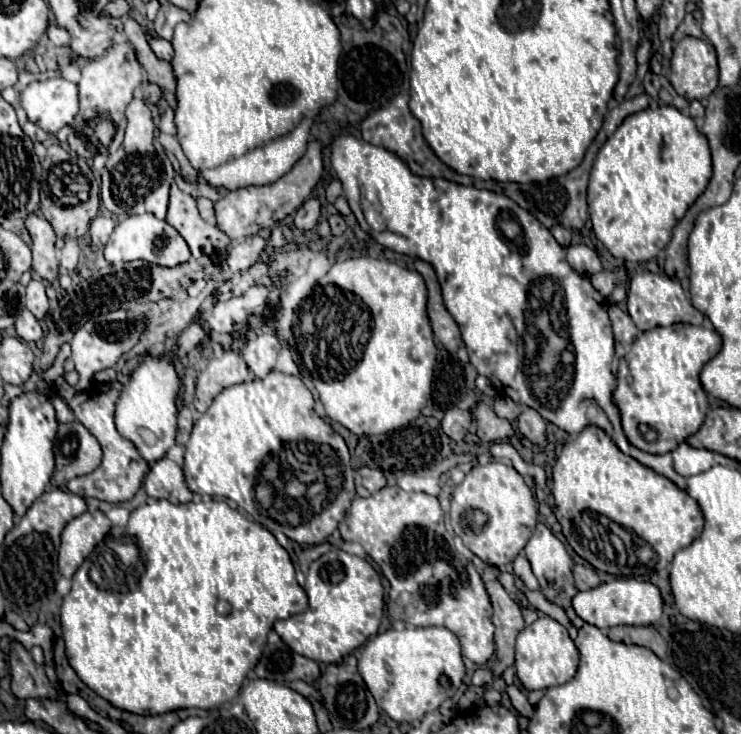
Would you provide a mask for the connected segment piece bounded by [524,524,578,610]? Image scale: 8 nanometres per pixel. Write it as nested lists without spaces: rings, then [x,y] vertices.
[[[538,524],[532,538],[528,540],[526,548],[526,558],[530,560],[532,564],[532,572],[534,576],[538,578],[538,584],[540,584],[540,592],[546,596],[546,600],[562,606],[564,610],[572,606],[572,598],[576,596],[576,588],[574,588],[574,576],[572,576],[572,558],[568,556],[564,544],[550,532],[548,526],[544,524]]]

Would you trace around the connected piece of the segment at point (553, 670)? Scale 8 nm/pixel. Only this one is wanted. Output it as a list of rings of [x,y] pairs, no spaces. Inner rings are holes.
[[[540,616],[534,624],[526,626],[516,638],[516,676],[526,690],[546,690],[566,684],[574,678],[580,654],[568,630],[550,616]]]

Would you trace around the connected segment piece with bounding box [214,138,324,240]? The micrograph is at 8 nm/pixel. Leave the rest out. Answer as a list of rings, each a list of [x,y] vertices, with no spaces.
[[[312,138],[308,144],[306,154],[296,162],[296,166],[282,176],[280,180],[276,180],[274,184],[268,186],[250,186],[250,188],[242,188],[242,190],[232,190],[226,196],[222,196],[214,208],[216,208],[216,220],[218,220],[218,228],[224,230],[232,240],[240,240],[246,236],[254,236],[262,230],[262,224],[258,224],[260,220],[268,222],[280,222],[284,220],[288,214],[296,212],[306,198],[310,198],[314,186],[320,182],[324,174],[324,164],[322,164],[322,144]]]

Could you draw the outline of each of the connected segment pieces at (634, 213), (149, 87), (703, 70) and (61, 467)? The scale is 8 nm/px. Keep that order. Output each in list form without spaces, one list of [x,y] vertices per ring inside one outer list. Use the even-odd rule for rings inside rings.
[[[674,106],[630,114],[600,148],[590,174],[588,206],[596,238],[614,258],[646,262],[658,256],[670,242],[672,228],[708,186],[710,176],[710,148],[690,116]],[[660,114],[666,120],[664,134]]]
[[[144,84],[144,100],[148,104],[158,104],[160,98],[162,98],[162,90],[156,84]]]
[[[686,36],[674,46],[670,84],[688,100],[704,100],[718,86],[718,64],[708,40]]]
[[[78,422],[58,424],[54,440],[56,470],[52,484],[64,484],[70,478],[90,474],[102,462],[102,450],[98,440]]]

